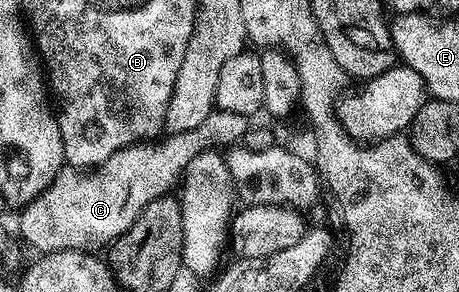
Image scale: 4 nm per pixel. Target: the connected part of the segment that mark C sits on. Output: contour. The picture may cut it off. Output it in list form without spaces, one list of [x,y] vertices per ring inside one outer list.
[[[215,108],[200,127],[167,136],[159,149],[154,143],[139,143],[121,149],[103,165],[89,171],[63,167],[46,190],[21,206],[17,214],[18,229],[39,254],[61,249],[86,251],[94,247],[90,245],[105,246],[132,227],[149,201],[169,194],[173,190],[170,188],[179,184],[191,159],[205,149],[230,147],[241,142],[247,128],[248,118],[244,115]]]

